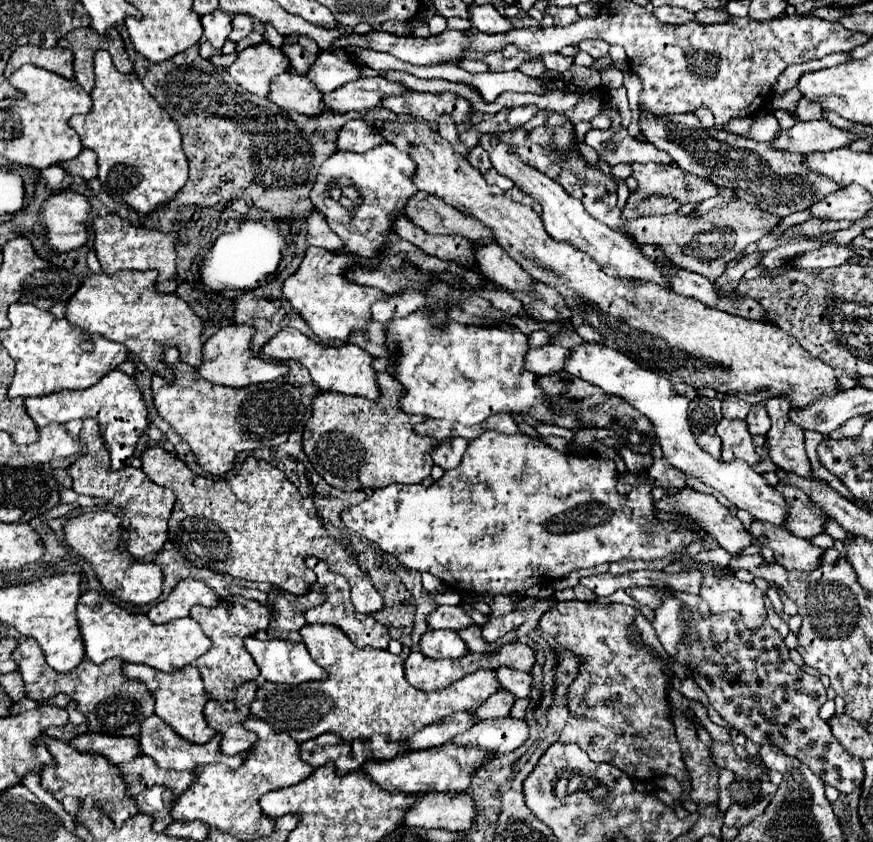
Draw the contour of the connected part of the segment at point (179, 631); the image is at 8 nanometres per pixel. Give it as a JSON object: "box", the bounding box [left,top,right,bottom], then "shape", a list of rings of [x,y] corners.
{"box":[77,592,211,672],"shape":[[[85,592],[77,606],[77,618],[85,640],[87,658],[103,664],[109,658],[123,658],[125,662],[141,662],[163,672],[179,670],[195,662],[209,650],[211,640],[203,634],[193,618],[179,618],[163,626],[153,624],[145,614],[133,614],[123,606],[107,600],[99,592]]]}

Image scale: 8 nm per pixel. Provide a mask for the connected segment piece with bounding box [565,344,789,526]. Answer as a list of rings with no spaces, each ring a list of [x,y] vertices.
[[[583,344],[573,350],[571,358],[565,362],[565,370],[571,376],[577,376],[589,384],[603,388],[607,394],[627,400],[635,410],[649,418],[655,432],[655,442],[663,450],[663,458],[685,472],[687,476],[699,478],[719,494],[723,494],[735,508],[747,510],[755,520],[763,520],[775,526],[783,526],[789,516],[789,504],[781,492],[777,492],[759,472],[741,460],[717,462],[705,450],[695,444],[695,436],[689,426],[687,406],[689,400],[677,392],[677,388],[663,376],[653,370],[641,368],[637,362],[629,360],[621,352],[607,348],[603,344]]]

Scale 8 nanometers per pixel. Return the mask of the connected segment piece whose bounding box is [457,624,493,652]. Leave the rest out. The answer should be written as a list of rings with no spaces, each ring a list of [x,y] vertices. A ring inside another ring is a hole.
[[[469,626],[469,628],[463,628],[457,632],[465,644],[469,646],[471,652],[491,652],[493,646],[491,644],[485,644],[485,640],[481,640],[481,626]]]

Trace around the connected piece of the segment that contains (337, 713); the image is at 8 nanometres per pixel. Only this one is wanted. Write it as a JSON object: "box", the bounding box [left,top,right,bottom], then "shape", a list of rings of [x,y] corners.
{"box":[251,624,501,744],"shape":[[[307,624],[301,630],[301,636],[311,658],[329,674],[329,678],[299,686],[261,682],[257,698],[251,704],[253,716],[273,724],[277,732],[289,732],[299,744],[325,732],[333,732],[343,740],[365,742],[373,734],[401,740],[453,712],[477,708],[477,704],[483,704],[501,688],[495,670],[479,670],[453,682],[449,688],[421,692],[405,680],[401,656],[395,656],[389,650],[357,648],[331,624]]]}

